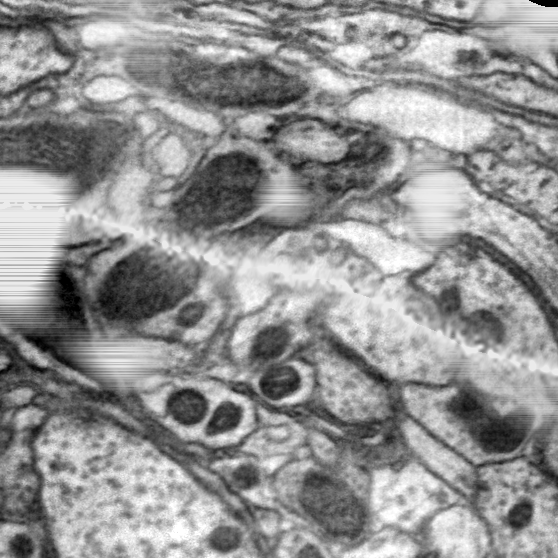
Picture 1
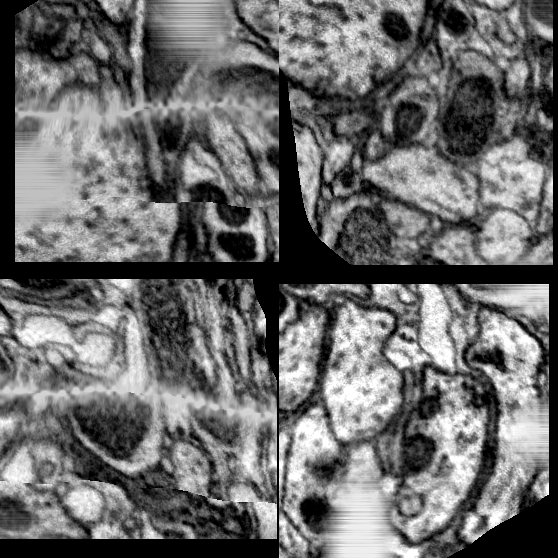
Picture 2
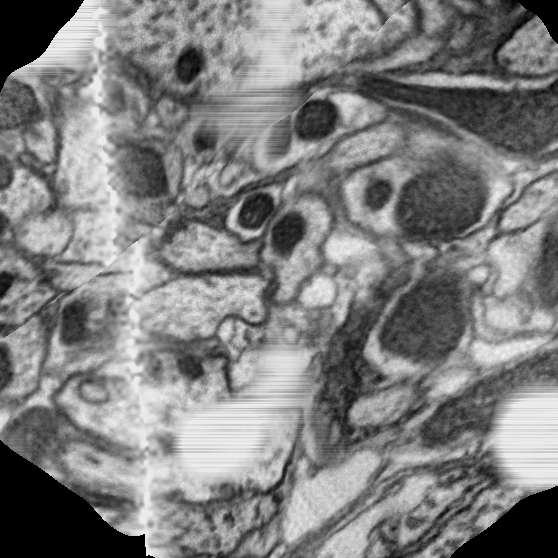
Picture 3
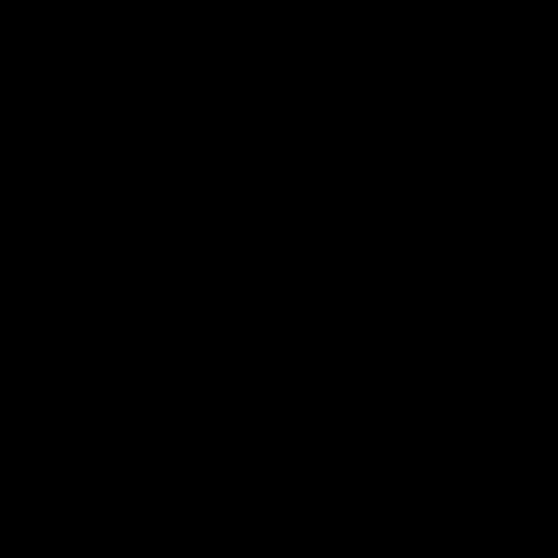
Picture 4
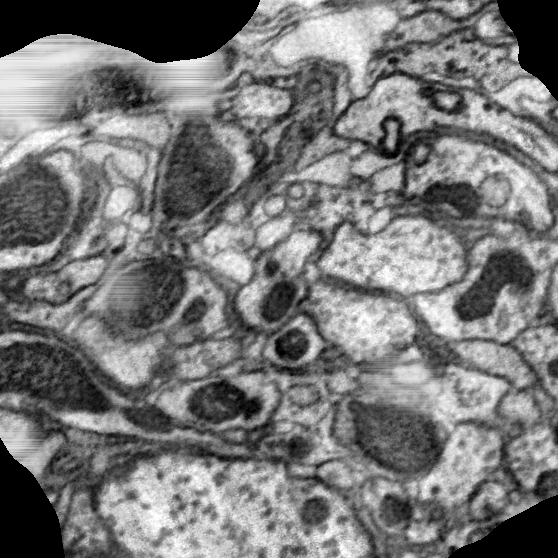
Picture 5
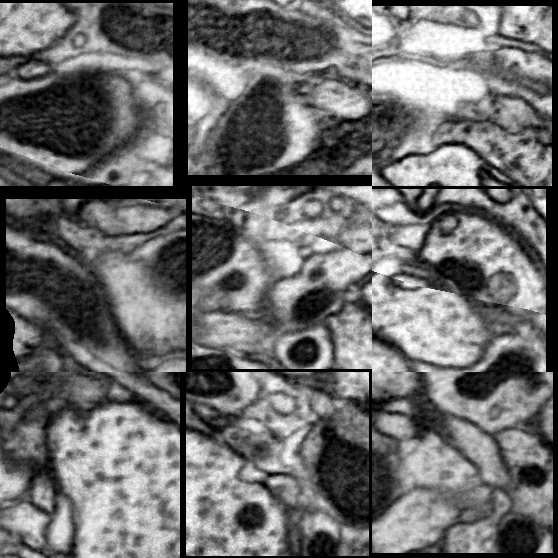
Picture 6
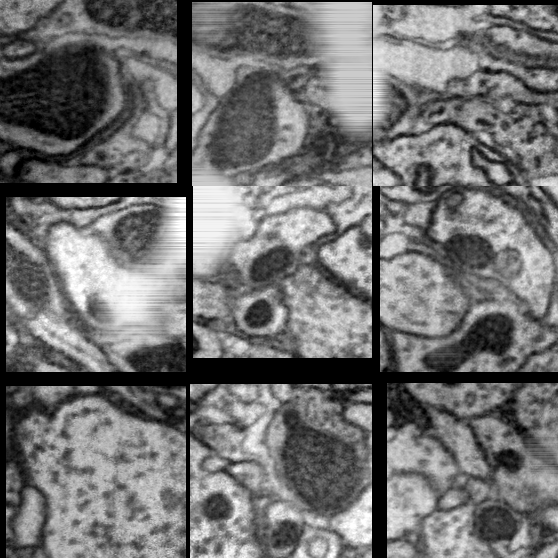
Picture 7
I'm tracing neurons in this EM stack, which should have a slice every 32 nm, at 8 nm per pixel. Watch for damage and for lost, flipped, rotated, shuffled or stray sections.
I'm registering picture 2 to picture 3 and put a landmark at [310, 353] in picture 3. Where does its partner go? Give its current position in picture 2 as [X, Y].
[151, 532]

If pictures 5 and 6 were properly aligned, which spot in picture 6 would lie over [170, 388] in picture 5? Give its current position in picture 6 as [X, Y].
[175, 359]

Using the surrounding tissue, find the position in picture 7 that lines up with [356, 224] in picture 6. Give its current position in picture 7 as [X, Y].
[341, 195]

